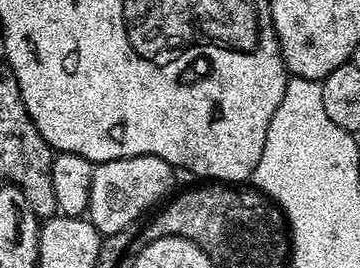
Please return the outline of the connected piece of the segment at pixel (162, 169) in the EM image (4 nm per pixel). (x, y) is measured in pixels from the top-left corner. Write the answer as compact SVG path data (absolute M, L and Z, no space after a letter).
M152 154L100 162L92 172L86 217L103 236L121 232L121 228L126 226L135 226L152 207L162 203L172 193L171 185L174 184L175 177L177 174L173 167Z

